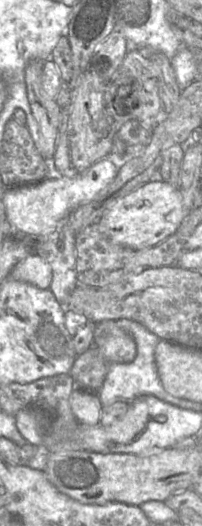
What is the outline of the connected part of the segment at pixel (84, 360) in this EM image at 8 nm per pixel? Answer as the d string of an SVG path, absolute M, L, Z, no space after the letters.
M114 321L92 324L95 331L94 344L87 352L76 357L69 374L74 379L76 389L97 394L112 364L133 361L136 344Z

